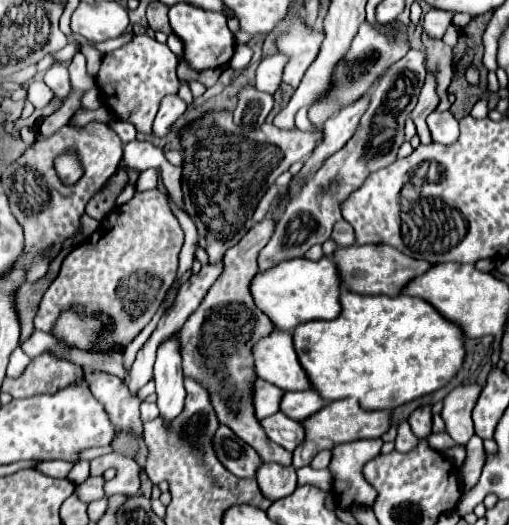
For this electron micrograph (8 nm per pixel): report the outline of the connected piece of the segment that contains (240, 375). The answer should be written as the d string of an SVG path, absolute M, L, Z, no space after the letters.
M263 219L261 223L253 225L243 235L243 239L235 243L235 247L227 249L223 257L225 261L223 275L209 289L199 309L185 321L179 337L181 337L183 373L185 377L199 381L199 385L203 385L209 391L211 405L217 413L219 423L227 425L231 431L237 433L237 437L249 443L263 457L263 461L275 461L287 467L291 465L293 455L281 445L275 445L263 433L263 427L255 417L255 405L253 405L253 383L257 379L253 347L255 341L267 337L267 333L273 333L275 325L255 305L251 297L251 281L259 271L257 253L269 241L273 227L275 227L273 221Z

